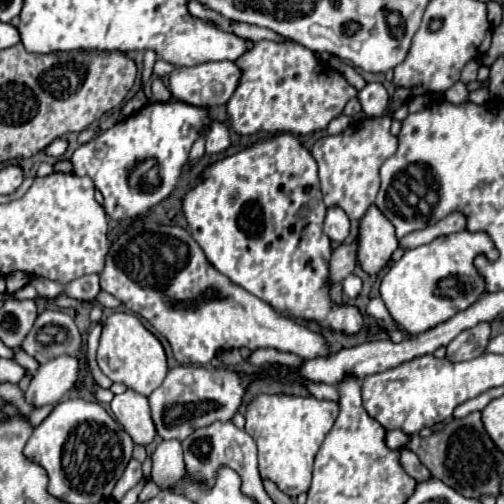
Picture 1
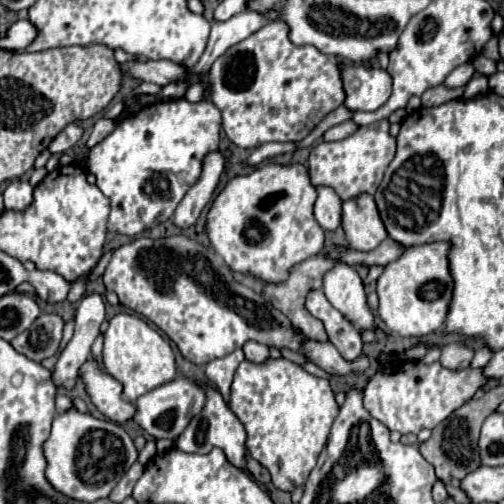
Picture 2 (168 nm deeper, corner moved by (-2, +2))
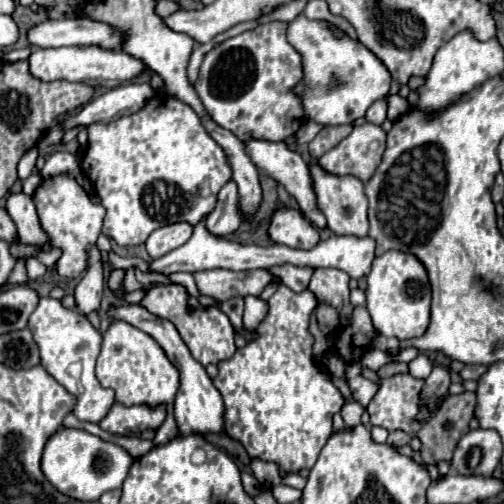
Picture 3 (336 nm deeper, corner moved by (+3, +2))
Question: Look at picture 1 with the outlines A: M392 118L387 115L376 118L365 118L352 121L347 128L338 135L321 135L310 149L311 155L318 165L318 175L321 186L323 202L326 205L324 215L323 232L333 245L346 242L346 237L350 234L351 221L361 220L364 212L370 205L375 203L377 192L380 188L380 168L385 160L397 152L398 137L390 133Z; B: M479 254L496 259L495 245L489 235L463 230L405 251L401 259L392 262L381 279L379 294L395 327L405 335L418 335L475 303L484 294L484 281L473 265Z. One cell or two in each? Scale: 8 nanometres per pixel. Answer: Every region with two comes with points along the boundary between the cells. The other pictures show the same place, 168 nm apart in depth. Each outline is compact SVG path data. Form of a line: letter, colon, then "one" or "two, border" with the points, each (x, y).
A: two, border (326, 208), (328, 206), (338, 206), (350, 221)
B: one

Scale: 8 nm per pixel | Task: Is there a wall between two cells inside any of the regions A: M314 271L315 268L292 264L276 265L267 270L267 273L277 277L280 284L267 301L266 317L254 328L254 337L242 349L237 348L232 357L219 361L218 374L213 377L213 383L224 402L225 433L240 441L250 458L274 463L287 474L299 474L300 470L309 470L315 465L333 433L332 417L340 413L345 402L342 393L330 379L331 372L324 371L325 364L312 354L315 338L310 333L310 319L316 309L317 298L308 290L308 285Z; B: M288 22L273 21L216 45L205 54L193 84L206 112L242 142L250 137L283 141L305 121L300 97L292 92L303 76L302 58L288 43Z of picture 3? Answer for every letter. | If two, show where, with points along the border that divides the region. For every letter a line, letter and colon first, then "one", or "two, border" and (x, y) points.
A: two, border (280, 284), (284, 284), (296, 292), (307, 289)
B: one

